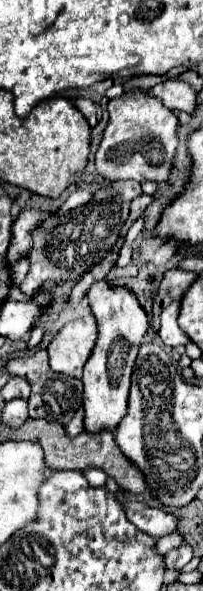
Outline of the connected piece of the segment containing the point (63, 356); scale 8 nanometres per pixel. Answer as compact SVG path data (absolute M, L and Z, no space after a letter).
M91 314L83 320L69 322L49 344L49 364L51 370L81 378L83 366L91 356L91 350L97 340L97 322Z

